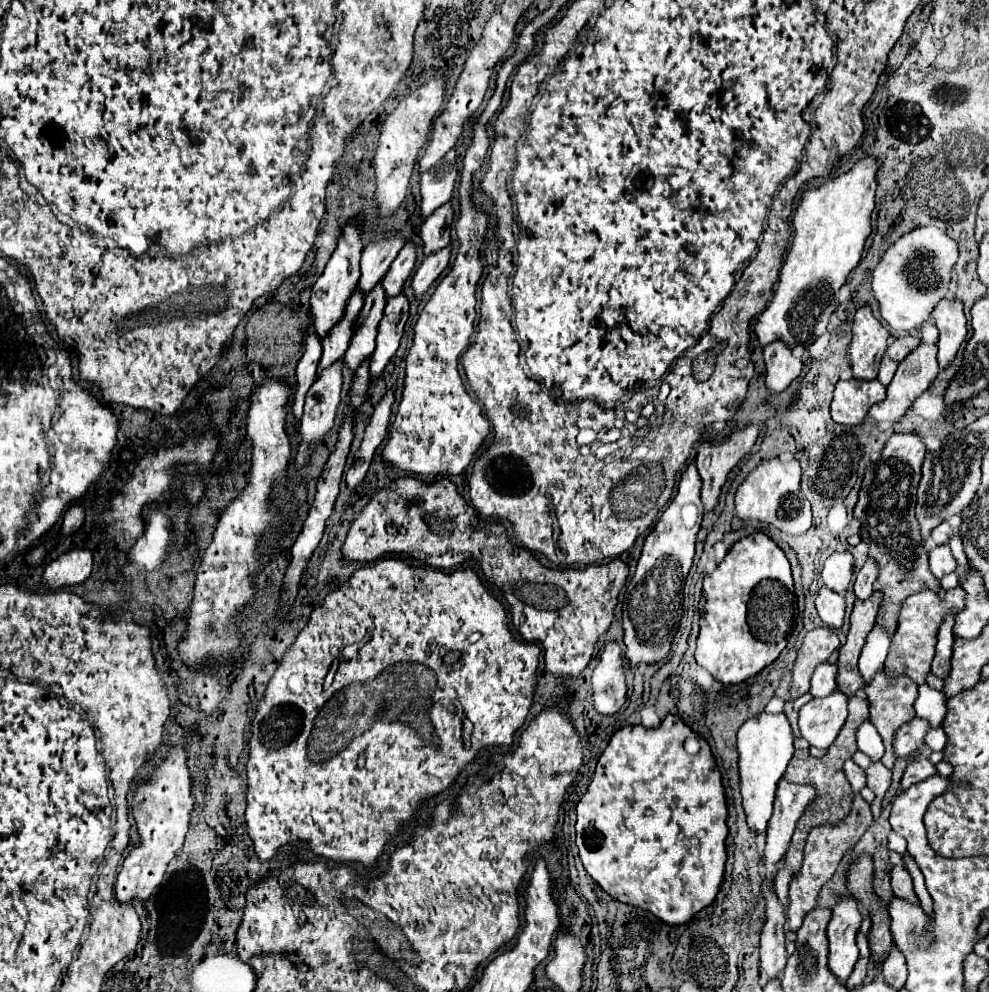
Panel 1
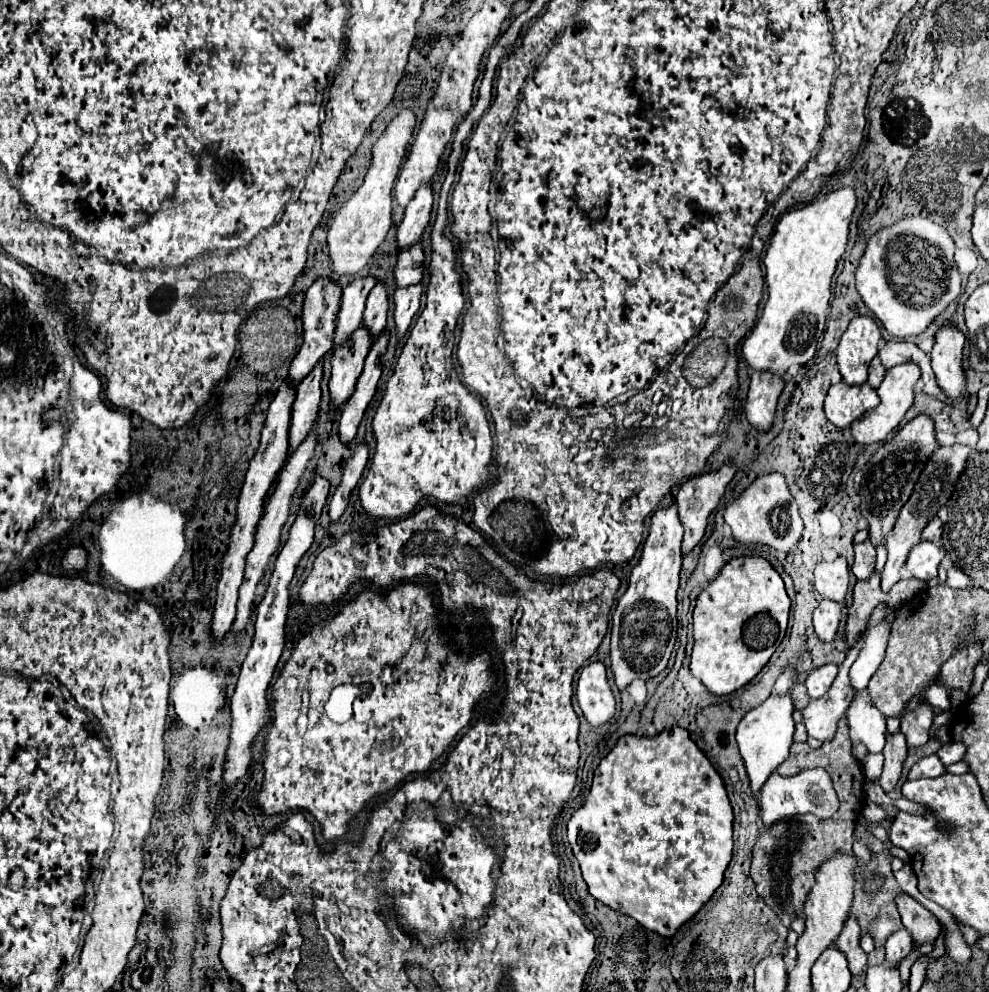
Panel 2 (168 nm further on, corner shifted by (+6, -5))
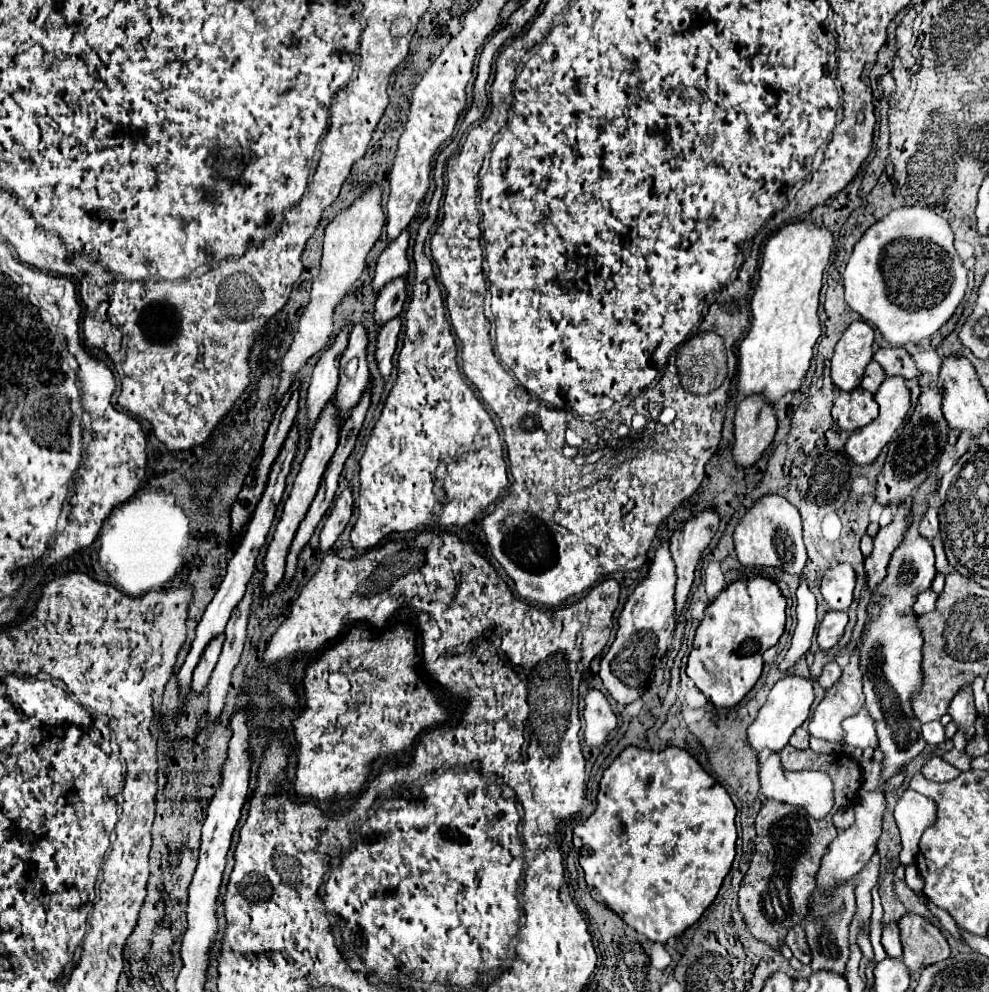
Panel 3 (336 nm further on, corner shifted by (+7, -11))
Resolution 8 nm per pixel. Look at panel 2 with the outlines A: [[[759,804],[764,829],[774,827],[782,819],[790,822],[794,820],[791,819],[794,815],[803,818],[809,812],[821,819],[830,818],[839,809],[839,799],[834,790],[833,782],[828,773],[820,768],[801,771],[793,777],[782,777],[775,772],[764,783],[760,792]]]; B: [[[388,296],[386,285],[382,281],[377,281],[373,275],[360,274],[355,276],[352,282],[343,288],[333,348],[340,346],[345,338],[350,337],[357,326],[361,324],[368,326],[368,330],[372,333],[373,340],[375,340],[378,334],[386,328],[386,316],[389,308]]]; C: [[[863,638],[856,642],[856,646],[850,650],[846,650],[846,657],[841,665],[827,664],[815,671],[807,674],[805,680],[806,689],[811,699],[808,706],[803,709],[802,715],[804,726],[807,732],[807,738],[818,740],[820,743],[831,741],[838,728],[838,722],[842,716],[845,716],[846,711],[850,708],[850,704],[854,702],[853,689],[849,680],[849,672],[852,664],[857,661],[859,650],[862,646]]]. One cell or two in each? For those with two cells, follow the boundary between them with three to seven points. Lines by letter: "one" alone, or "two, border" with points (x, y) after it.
A: one
B: two, border (377, 281), (366, 297), (361, 323)
C: two, border (839, 667), (826, 692), (811, 700)

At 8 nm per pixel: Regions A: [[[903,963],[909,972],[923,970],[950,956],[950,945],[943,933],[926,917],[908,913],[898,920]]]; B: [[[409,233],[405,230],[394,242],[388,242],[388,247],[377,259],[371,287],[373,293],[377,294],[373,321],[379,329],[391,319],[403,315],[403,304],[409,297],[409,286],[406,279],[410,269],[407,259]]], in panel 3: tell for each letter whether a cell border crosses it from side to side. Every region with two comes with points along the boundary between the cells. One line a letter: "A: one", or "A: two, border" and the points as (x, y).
A: one
B: two, border (405, 277), (395, 278), (378, 294)

